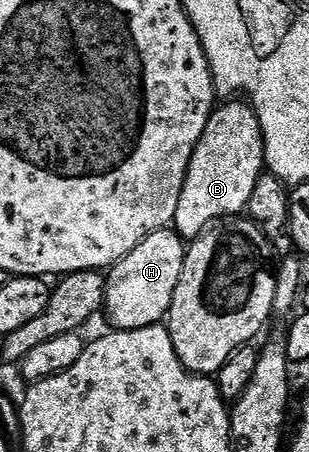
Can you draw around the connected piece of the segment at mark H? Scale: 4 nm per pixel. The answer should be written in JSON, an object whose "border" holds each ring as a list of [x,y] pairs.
{"border":[[[168,227],[150,233],[129,255],[111,266],[106,274],[105,317],[107,313],[115,329],[140,329],[160,324],[166,318],[171,312],[173,291],[177,291],[186,254],[184,238]]]}

